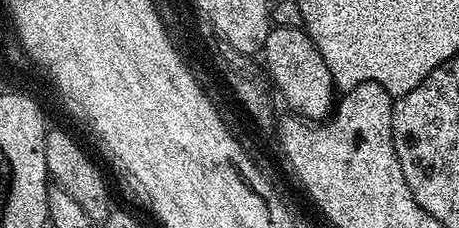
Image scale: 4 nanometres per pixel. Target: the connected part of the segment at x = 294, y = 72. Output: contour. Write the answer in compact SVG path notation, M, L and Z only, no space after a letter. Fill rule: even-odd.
M272 27L269 38L265 38L265 46L261 53L265 71L274 87L283 95L290 111L296 116L302 116L308 122L322 122L331 115L337 103L337 89L333 78L329 74L329 66L325 66L325 58L321 58L321 50L306 34L303 28L277 28Z

